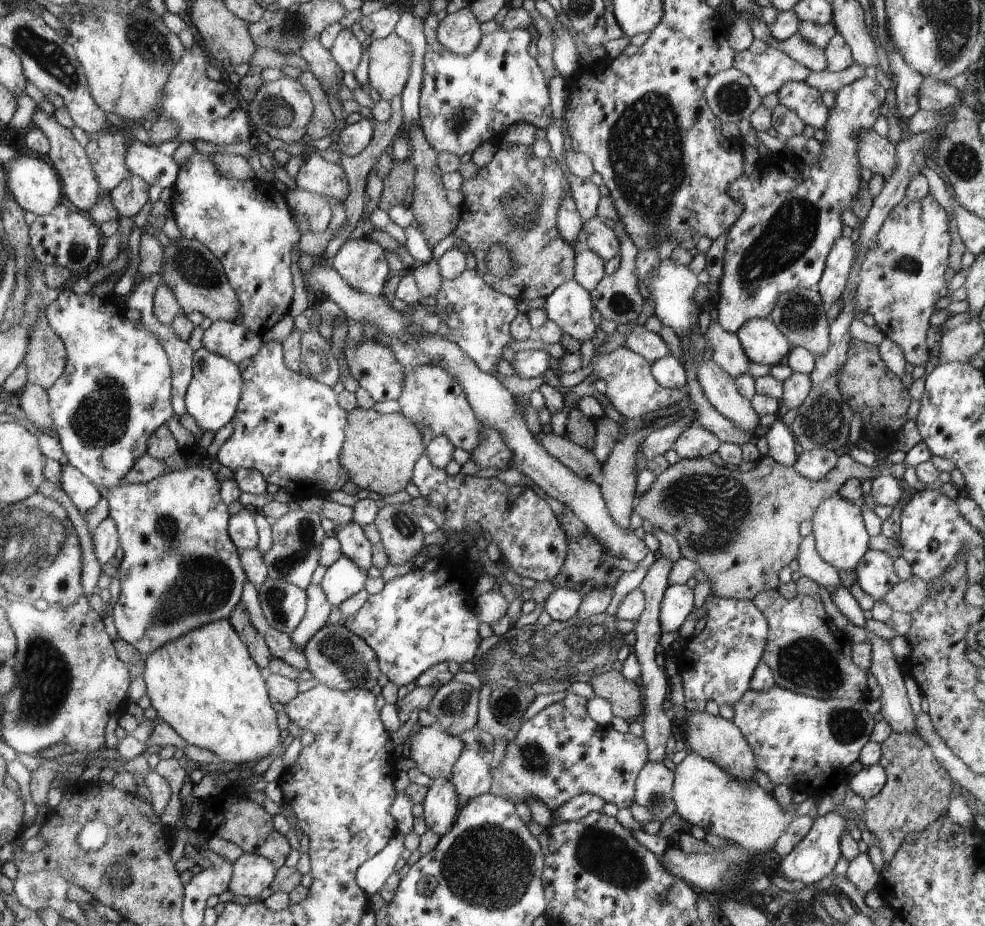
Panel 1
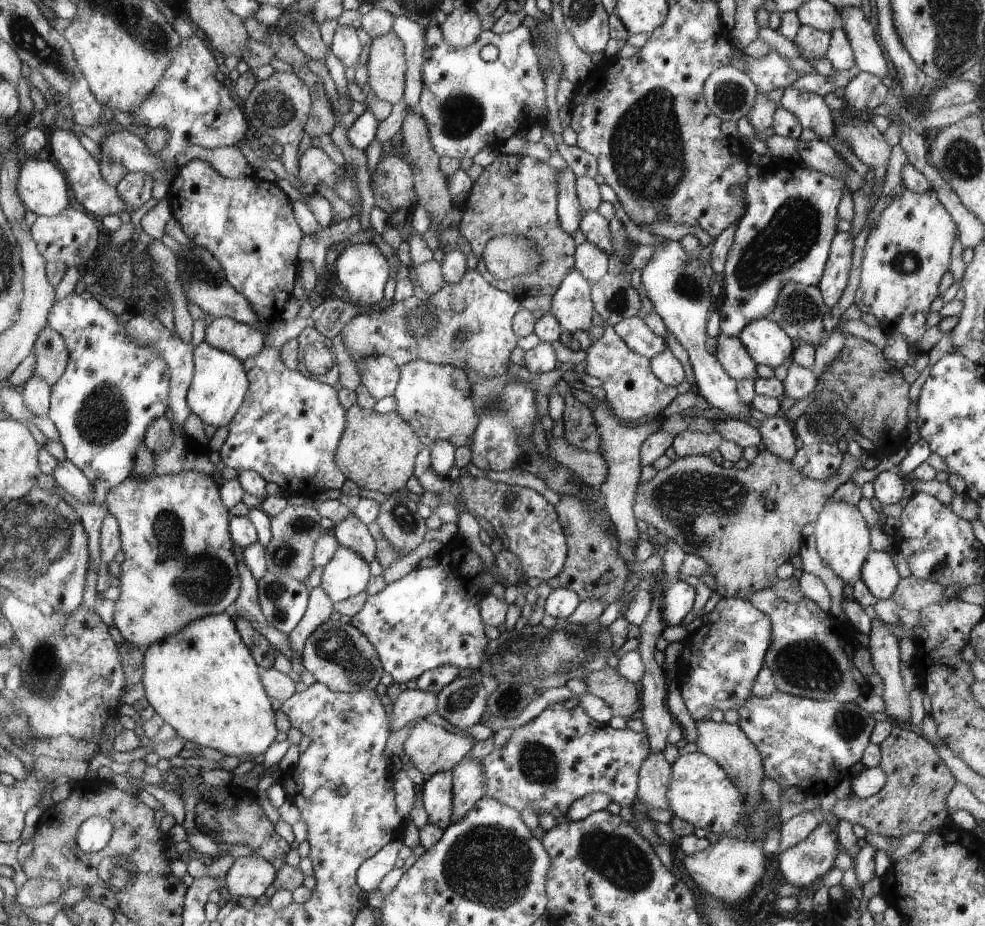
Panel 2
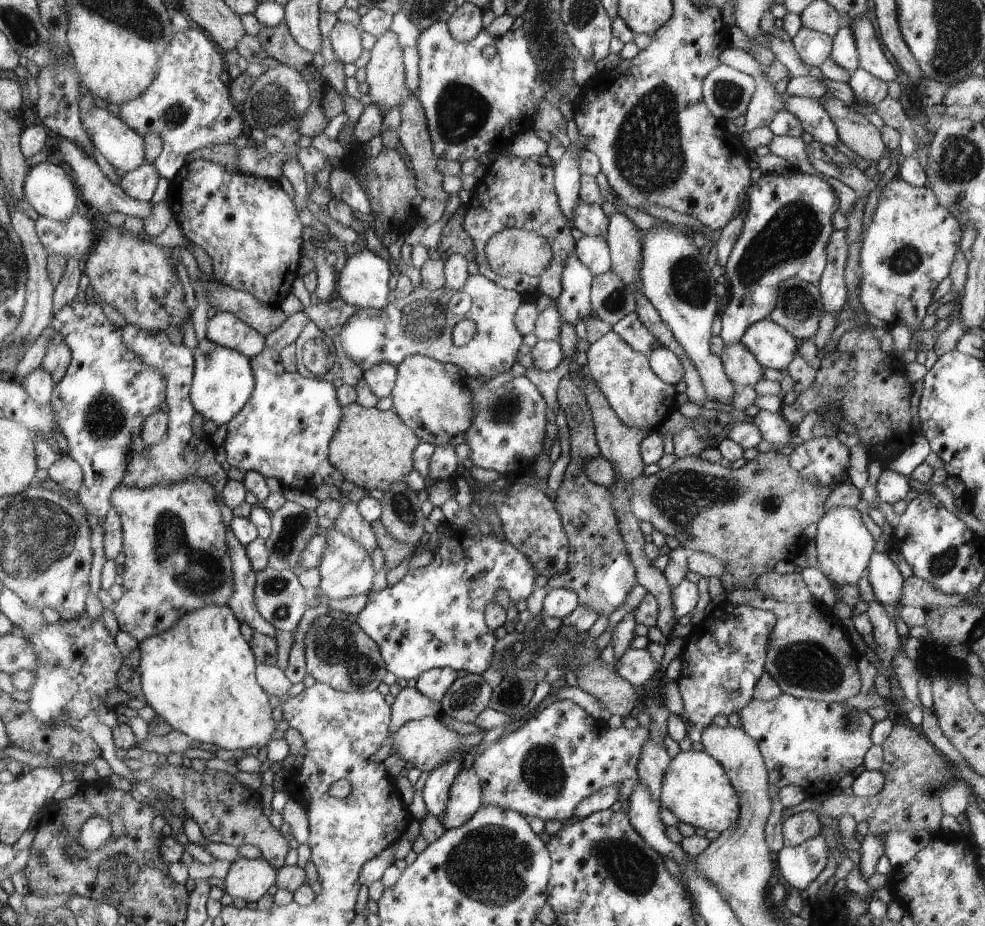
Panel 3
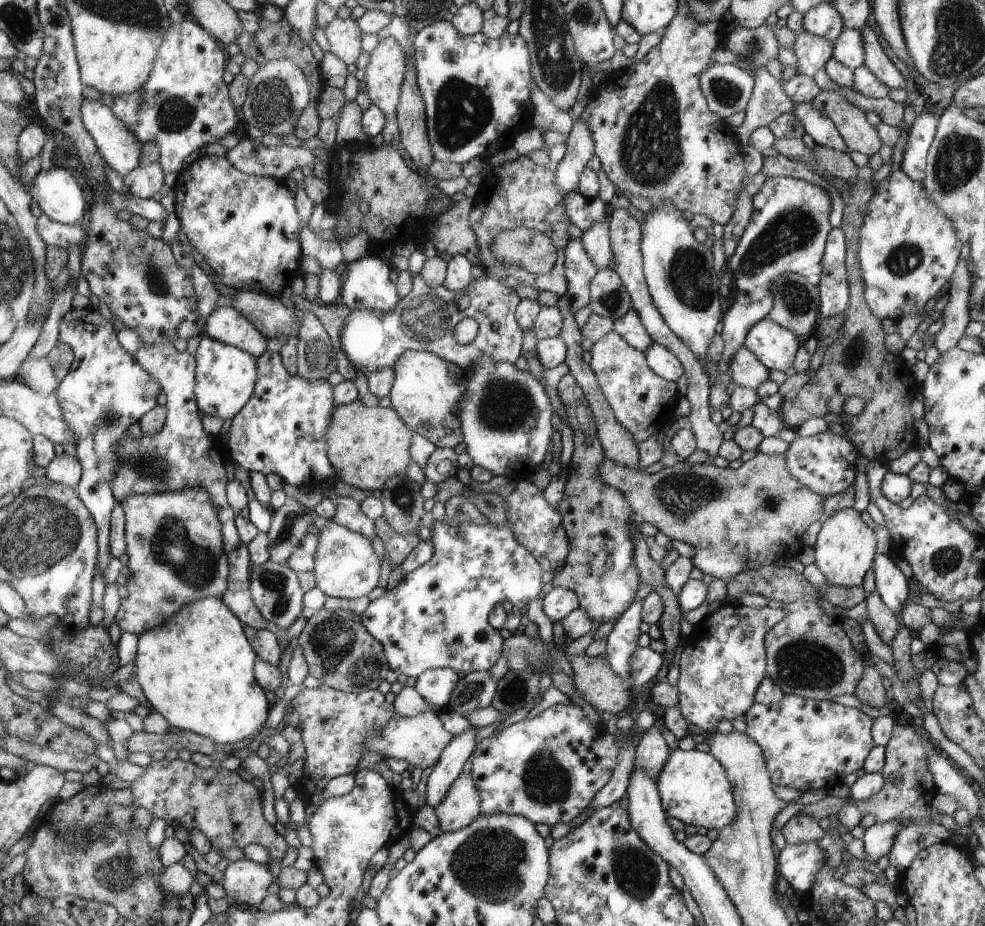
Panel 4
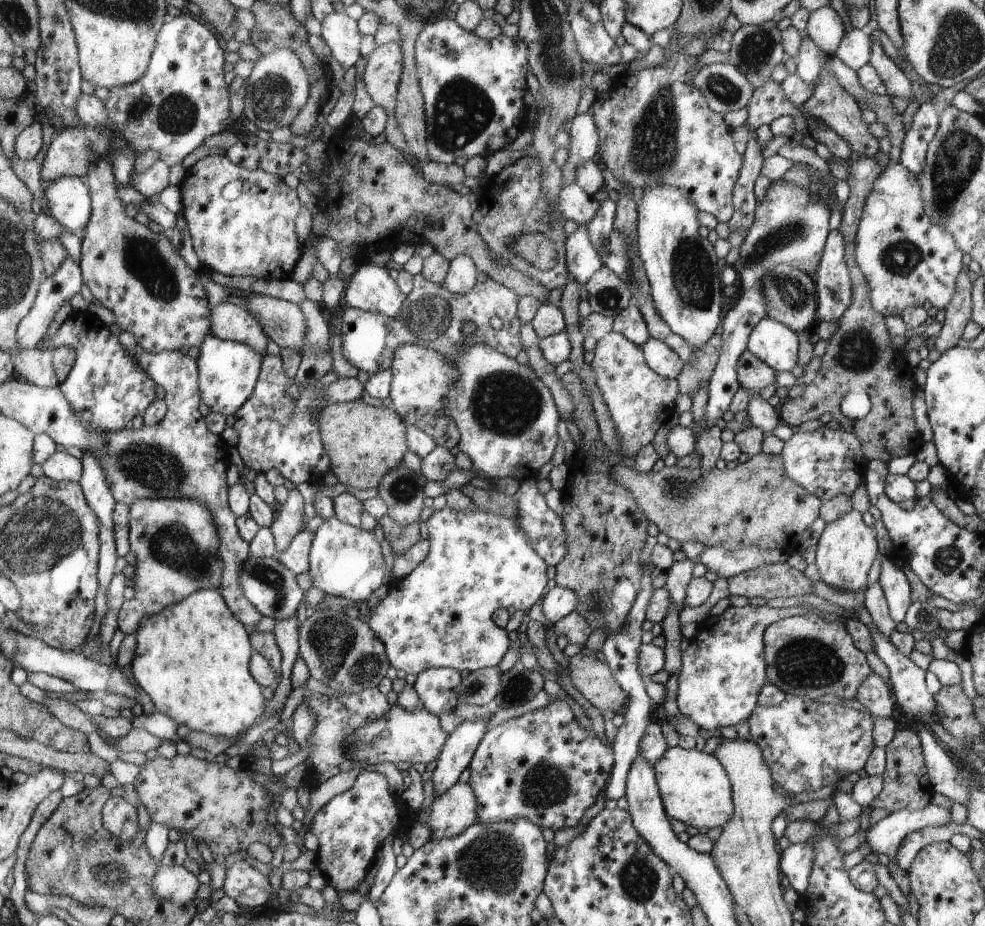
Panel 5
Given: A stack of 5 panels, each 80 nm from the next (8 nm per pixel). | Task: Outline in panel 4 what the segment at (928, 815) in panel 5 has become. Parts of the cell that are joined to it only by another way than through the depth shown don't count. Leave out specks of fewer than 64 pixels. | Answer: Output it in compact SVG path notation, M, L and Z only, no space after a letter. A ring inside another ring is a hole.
M887 821L886 823L875 823L866 829L862 842L864 842L864 852L869 862L877 863L880 858L890 853L894 846L896 834L904 830L903 822Z

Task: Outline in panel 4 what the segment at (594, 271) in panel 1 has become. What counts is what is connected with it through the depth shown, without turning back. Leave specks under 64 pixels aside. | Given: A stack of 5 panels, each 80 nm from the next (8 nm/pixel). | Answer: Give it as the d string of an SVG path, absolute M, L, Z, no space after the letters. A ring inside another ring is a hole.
M607 212L607 218L602 223L597 223L581 237L586 255L592 260L597 271L611 269L613 264L609 226L610 214L611 212Z

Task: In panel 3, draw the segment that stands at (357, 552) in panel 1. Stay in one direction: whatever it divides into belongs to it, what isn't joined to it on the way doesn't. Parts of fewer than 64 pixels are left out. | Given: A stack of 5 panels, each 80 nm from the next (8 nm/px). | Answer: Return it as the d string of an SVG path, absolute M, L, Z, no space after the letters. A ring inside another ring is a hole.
M350 501L343 505L343 514L340 514L340 517L334 520L333 528L342 531L348 538L358 539L367 550L372 550L373 553L378 548L378 540L376 539L372 523L367 522L360 515L356 503Z

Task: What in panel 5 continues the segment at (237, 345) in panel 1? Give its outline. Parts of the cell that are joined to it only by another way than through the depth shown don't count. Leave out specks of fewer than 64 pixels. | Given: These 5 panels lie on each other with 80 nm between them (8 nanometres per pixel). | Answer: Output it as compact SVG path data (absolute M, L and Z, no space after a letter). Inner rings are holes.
M229 302L218 304L212 310L212 335L223 340L247 343L260 354L267 355L268 336L262 324L245 307Z

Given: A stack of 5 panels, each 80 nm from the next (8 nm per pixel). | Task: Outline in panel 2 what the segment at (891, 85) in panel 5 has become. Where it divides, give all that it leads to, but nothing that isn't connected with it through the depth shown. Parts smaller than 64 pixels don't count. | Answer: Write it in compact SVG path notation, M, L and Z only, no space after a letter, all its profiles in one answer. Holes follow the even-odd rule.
M846 8L839 12L839 25L850 40L854 50L855 66L863 71L880 78L889 76L888 62L884 58L884 50L876 40L874 28L866 20L861 8Z

